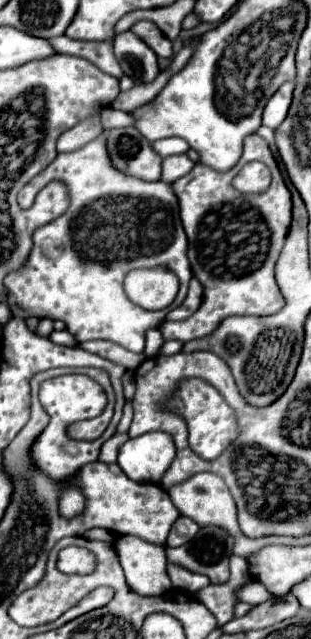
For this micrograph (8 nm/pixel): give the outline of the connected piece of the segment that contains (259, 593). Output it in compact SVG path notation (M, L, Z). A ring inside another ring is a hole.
M249 581L249 583L245 583L245 585L237 591L237 595L239 595L239 601L245 601L245 603L249 603L249 605L257 605L257 603L263 603L263 601L267 601L269 597L273 597L271 593L267 593L267 589L265 589L259 581Z

